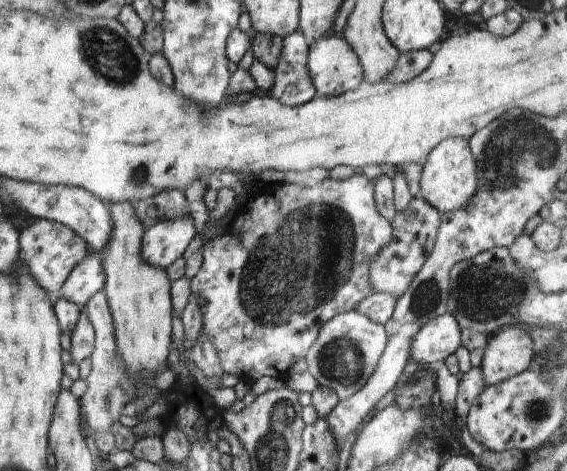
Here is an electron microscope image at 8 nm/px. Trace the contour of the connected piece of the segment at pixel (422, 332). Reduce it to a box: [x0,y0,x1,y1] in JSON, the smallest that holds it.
[410,311,461,367]

